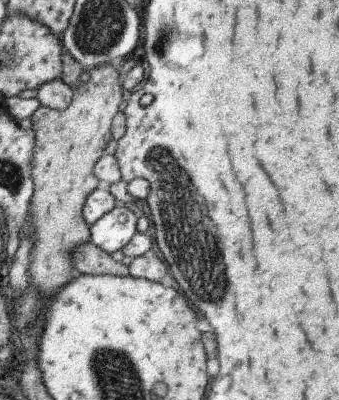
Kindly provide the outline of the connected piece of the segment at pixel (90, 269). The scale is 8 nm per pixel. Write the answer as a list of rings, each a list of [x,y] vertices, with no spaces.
[[[90,240],[72,252],[72,265],[78,274],[85,276],[126,277],[128,275],[128,267],[119,262],[118,256],[109,257],[103,254],[103,251],[95,248]]]

